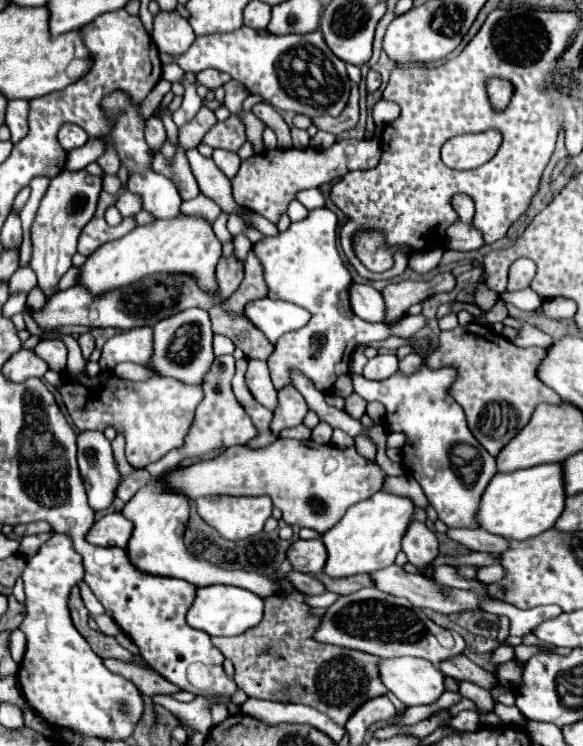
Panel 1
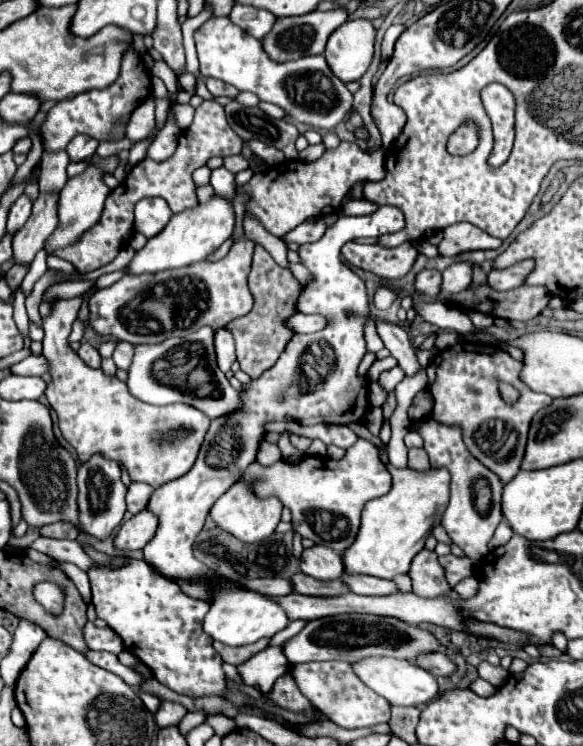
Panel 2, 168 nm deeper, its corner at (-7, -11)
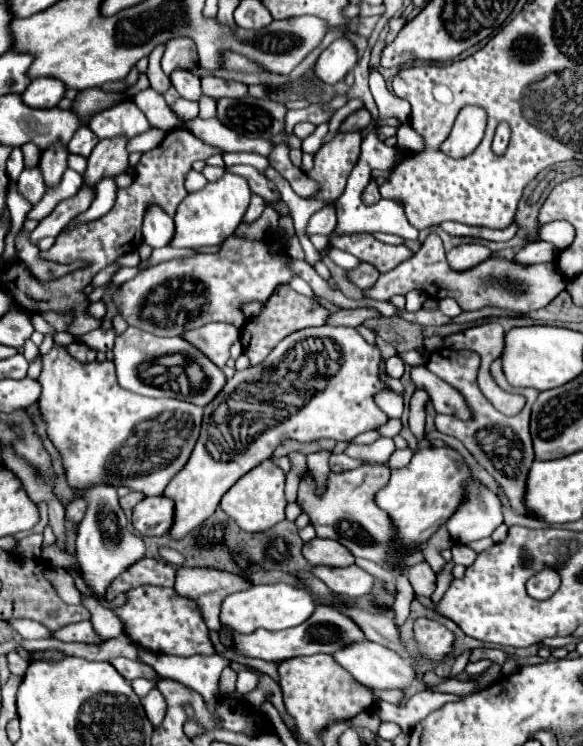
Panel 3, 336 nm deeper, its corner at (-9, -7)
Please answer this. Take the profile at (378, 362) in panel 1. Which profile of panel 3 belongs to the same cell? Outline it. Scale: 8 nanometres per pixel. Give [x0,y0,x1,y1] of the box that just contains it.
[386,356,404,378]

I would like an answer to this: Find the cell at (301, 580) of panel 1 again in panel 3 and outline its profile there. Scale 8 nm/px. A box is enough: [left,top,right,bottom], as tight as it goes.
[176,566,252,630]

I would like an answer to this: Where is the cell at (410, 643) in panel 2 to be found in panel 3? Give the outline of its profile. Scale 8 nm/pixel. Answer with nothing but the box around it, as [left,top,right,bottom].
[234,606,364,662]

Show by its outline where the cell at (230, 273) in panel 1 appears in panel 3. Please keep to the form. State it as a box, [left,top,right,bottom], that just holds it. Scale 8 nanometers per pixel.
[112,236,398,336]

